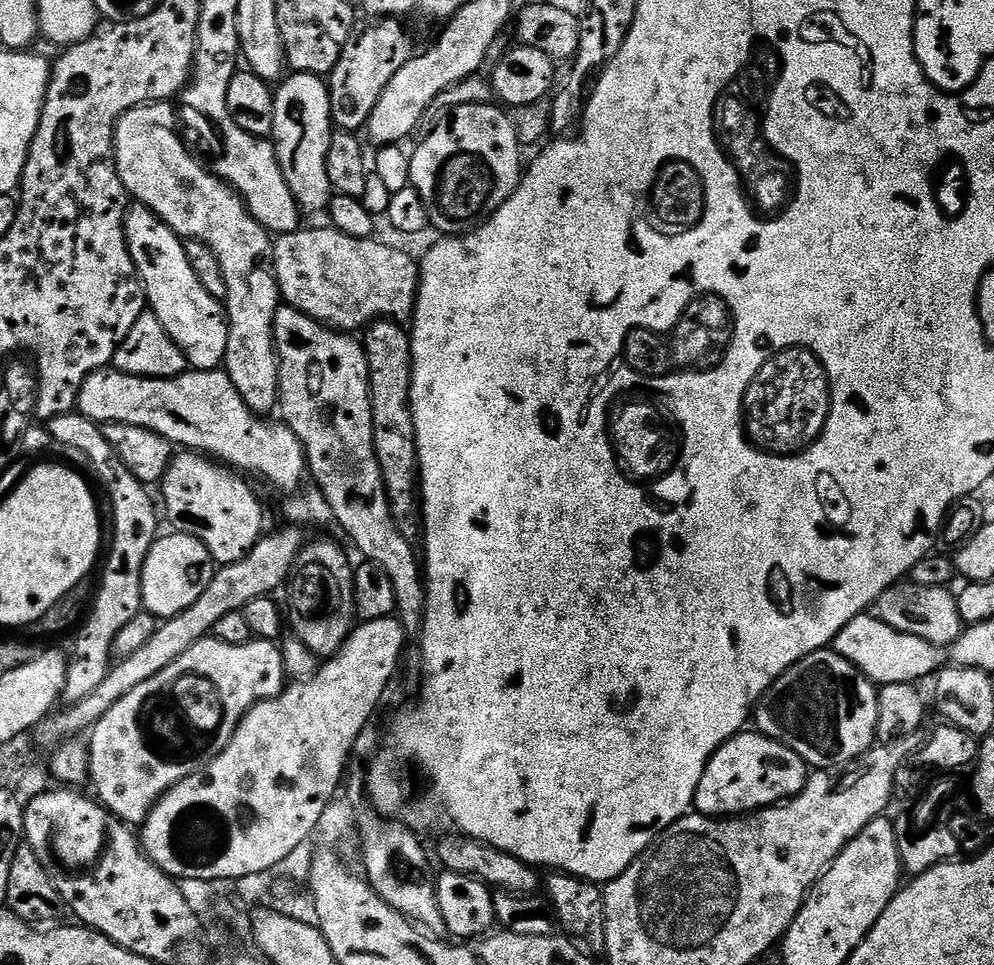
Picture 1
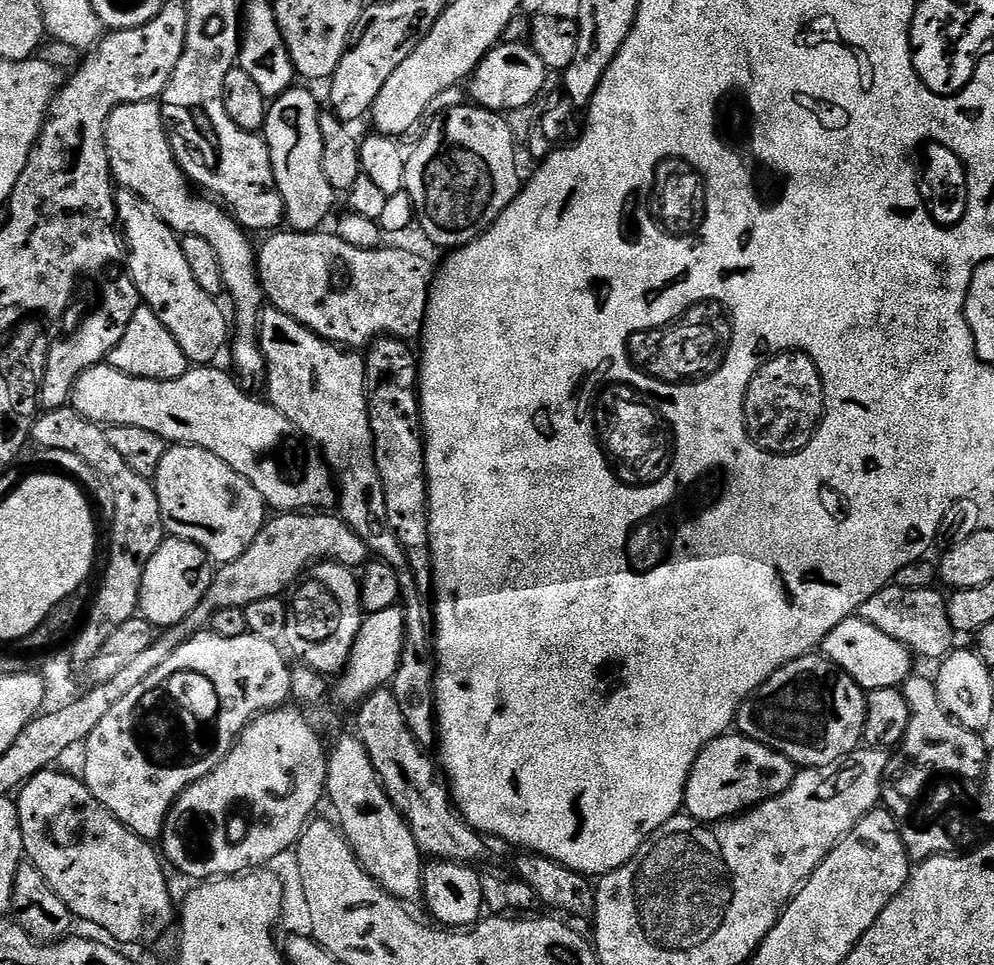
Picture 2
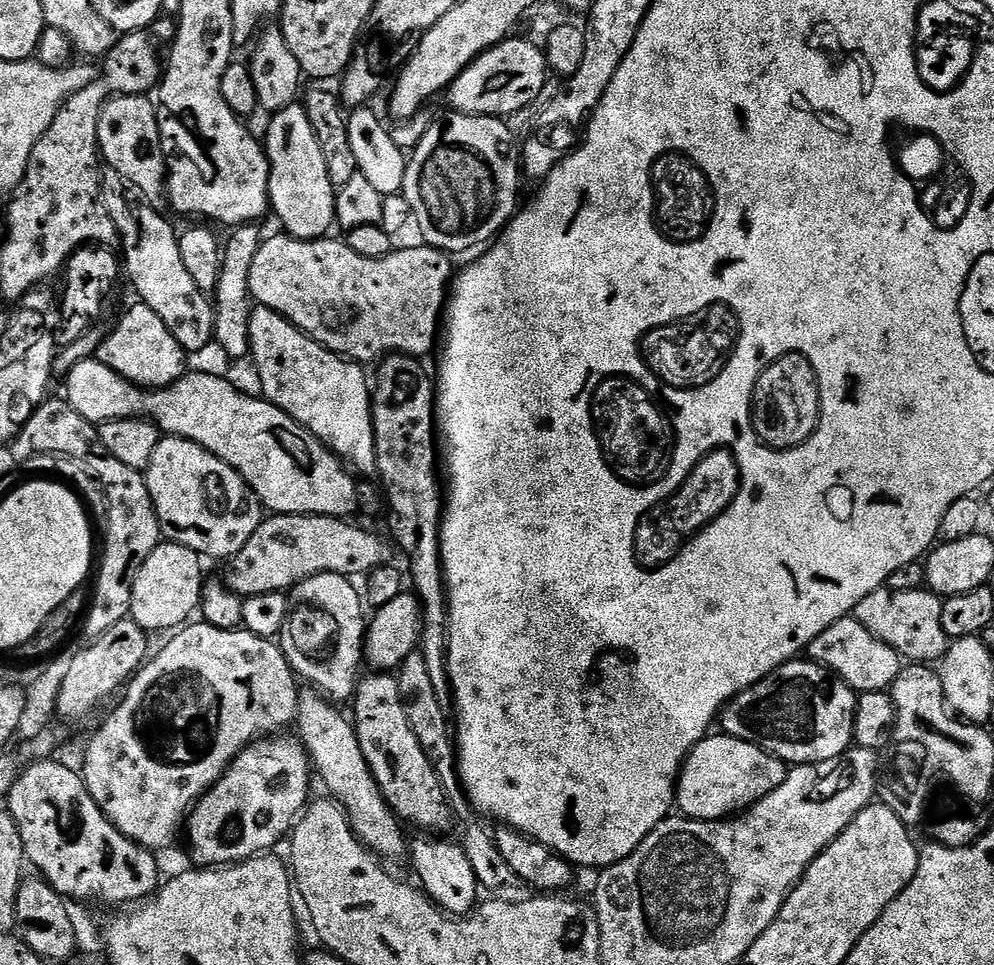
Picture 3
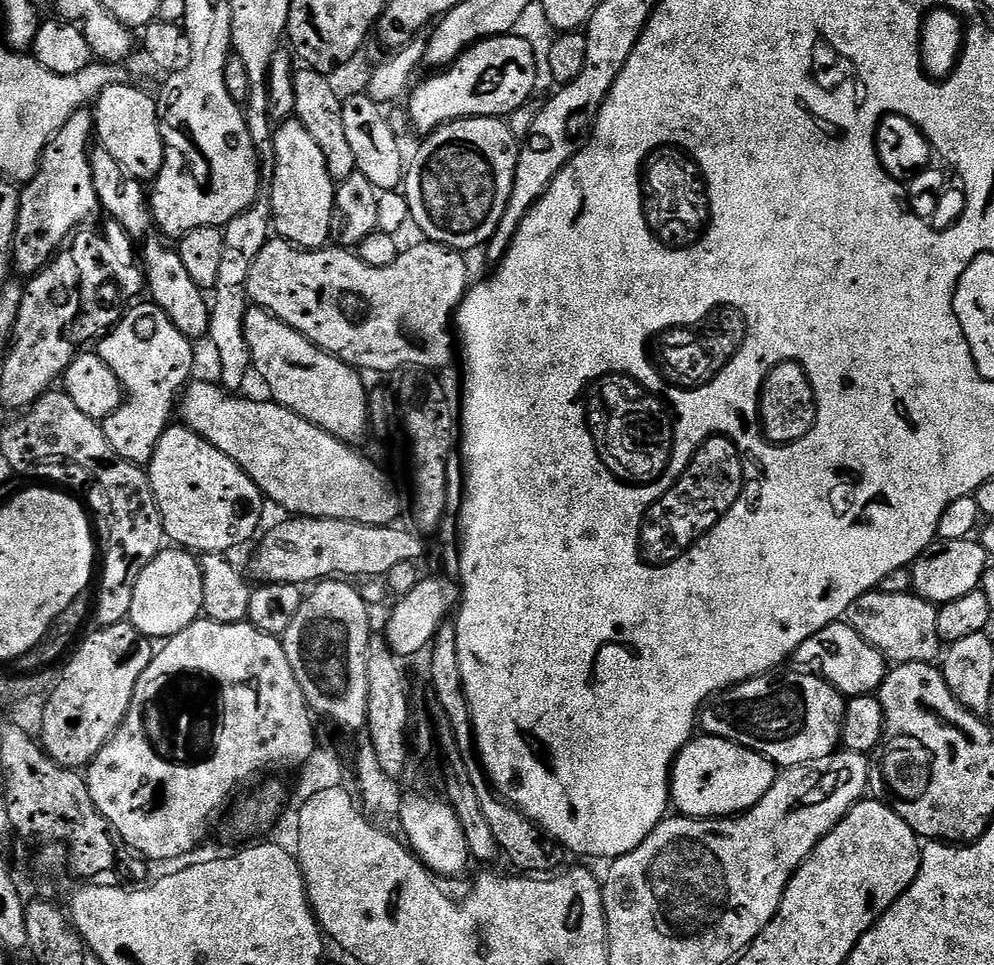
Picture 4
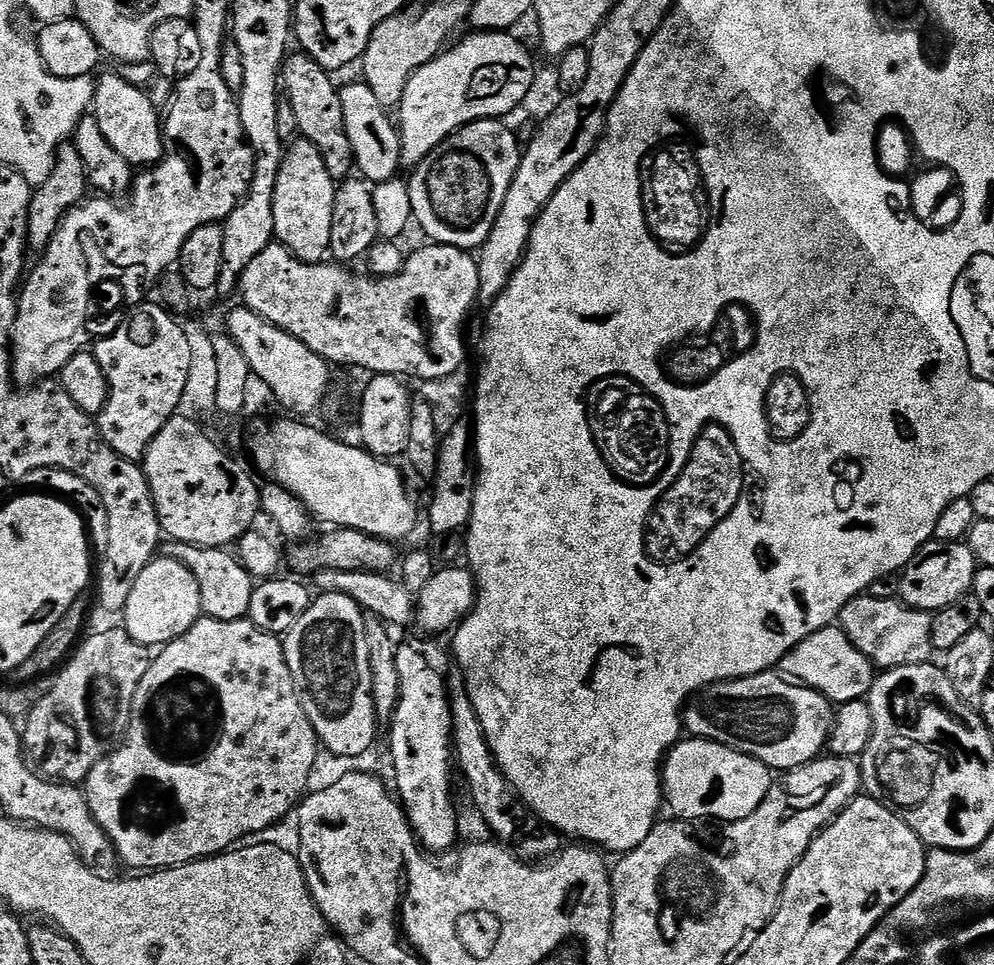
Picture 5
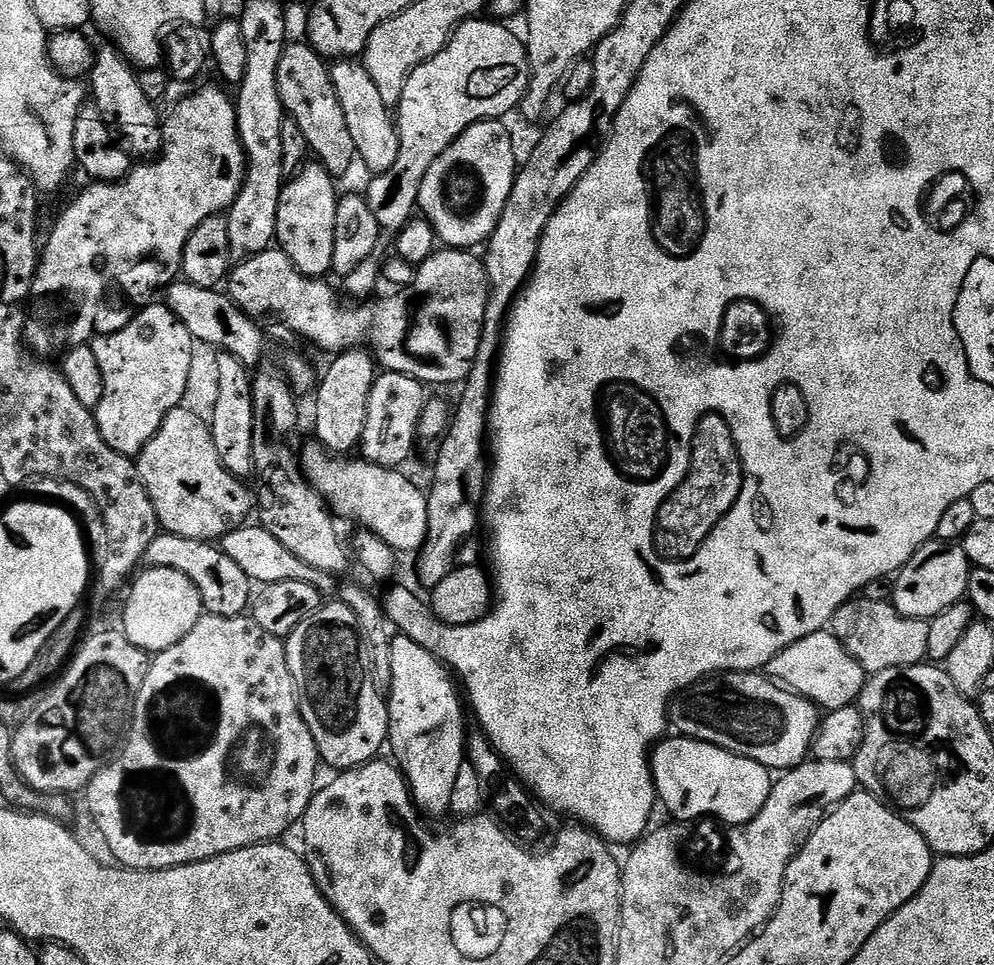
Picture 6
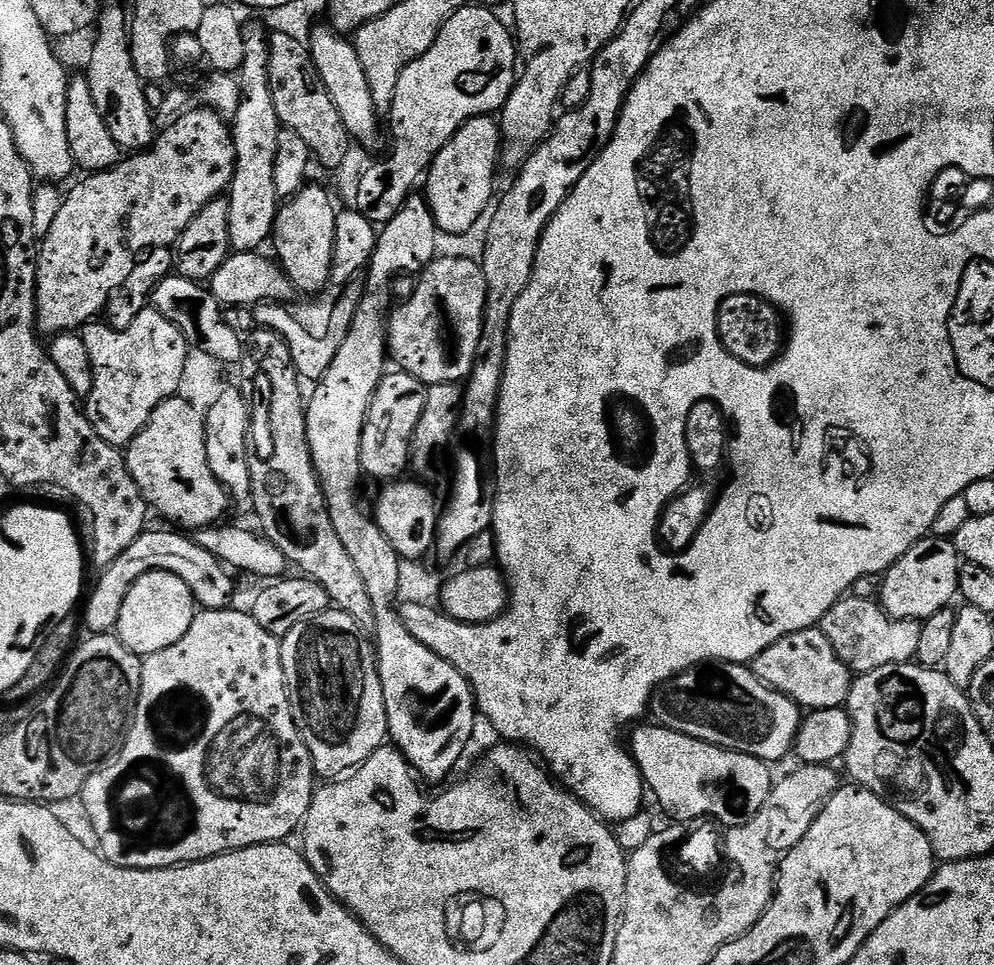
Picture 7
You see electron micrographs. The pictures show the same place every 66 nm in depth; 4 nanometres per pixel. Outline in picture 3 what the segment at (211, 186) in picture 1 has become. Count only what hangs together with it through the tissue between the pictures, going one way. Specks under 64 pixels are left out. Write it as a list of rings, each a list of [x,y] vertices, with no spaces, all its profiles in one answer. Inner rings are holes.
[[[147,95],[142,96],[114,96],[104,105],[100,121],[98,122],[98,142],[100,143],[100,154],[103,163],[113,172],[119,173],[121,177],[132,187],[137,188],[144,196],[156,200],[165,195],[166,192],[166,156],[160,153],[162,141],[160,139],[160,120],[156,112],[158,108],[155,103],[148,101]]]

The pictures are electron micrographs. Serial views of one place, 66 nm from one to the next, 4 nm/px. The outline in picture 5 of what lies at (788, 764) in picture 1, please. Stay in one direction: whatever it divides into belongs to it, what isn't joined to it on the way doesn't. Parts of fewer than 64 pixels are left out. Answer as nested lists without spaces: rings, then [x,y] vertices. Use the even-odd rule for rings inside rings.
[[[699,738],[681,739],[664,757],[662,765],[662,796],[672,807],[671,815],[684,822],[692,820],[741,820],[766,798],[774,783],[773,769],[758,758],[742,754],[730,746]]]

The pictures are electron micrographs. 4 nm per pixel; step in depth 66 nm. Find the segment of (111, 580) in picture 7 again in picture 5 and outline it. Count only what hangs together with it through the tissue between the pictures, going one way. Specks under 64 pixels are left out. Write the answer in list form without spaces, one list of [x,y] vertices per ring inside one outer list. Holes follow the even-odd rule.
[[[168,542],[163,545],[162,552],[172,560],[183,562],[194,574],[194,578],[198,578],[200,606],[207,619],[234,622],[247,617],[256,584],[251,573],[228,548],[203,548],[193,544]]]

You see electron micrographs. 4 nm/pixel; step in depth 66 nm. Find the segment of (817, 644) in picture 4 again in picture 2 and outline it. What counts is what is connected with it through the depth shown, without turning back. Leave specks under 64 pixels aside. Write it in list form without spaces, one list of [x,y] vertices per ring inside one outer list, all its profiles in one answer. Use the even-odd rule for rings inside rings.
[[[858,614],[847,616],[842,622],[838,622],[838,626],[834,626],[834,630],[830,630],[830,634],[826,634],[822,654],[843,672],[850,674],[850,678],[854,678],[854,682],[858,682],[858,686],[868,692],[900,688],[914,672],[914,656],[908,651],[908,647],[890,638],[890,634],[882,634],[878,626],[870,626],[870,622],[866,622]]]

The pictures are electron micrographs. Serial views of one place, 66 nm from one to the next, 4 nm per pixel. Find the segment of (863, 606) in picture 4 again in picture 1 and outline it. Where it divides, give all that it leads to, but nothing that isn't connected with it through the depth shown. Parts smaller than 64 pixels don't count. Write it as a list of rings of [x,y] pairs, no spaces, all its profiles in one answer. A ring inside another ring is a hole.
[[[911,582],[893,584],[877,598],[874,615],[894,630],[914,634],[931,644],[951,646],[961,634],[962,621],[958,614],[955,595],[948,591],[947,587],[918,586]]]

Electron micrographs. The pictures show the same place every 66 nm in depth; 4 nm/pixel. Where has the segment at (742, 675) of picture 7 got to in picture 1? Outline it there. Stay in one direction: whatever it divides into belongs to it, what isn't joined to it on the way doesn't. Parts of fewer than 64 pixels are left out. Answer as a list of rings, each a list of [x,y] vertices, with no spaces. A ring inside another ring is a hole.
[[[831,647],[790,666],[760,697],[754,708],[755,731],[785,744],[813,769],[853,760],[877,743],[877,685]]]

